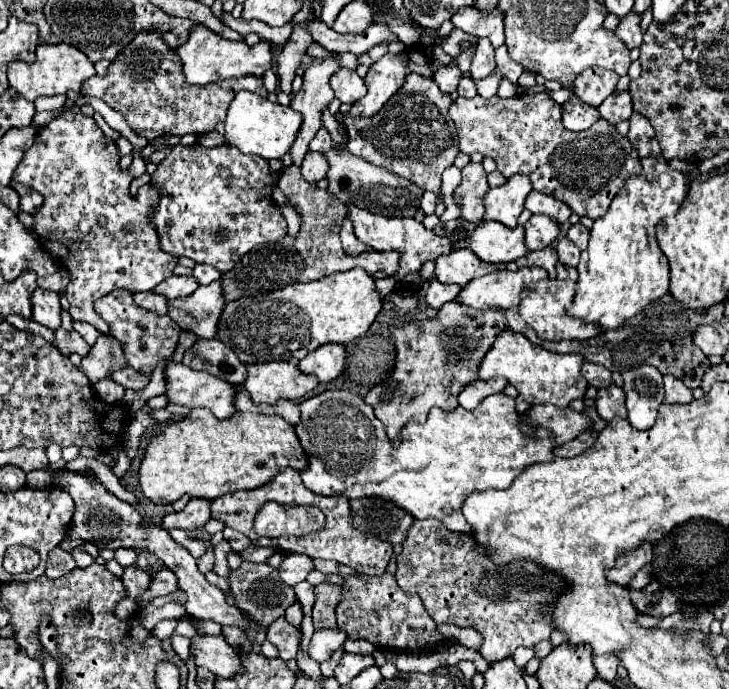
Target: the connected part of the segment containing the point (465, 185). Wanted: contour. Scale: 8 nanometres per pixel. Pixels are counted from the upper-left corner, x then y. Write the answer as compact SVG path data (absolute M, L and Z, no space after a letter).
M468 163L462 169L462 183L454 193L462 201L462 219L480 223L484 219L484 195L488 193L490 185L486 181L486 171L482 163Z

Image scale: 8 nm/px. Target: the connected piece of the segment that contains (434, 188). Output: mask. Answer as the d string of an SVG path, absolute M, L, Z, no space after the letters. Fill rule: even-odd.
M408 75L404 87L390 97L390 101L372 117L352 117L350 113L342 115L342 123L348 129L348 151L356 157L370 161L372 165L394 171L400 177L408 177L412 183L424 191L436 195L436 215L440 217L446 211L442 203L440 185L442 173L448 169L458 155L456 127L450 121L448 107L452 99L448 93L442 93L434 79L424 79ZM414 129L414 133L412 133Z

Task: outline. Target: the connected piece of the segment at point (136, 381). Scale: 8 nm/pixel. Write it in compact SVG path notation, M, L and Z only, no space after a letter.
M128 365L122 369L114 371L114 381L120 383L126 389L144 389L146 383L150 381L150 377L140 377L140 373L132 371Z

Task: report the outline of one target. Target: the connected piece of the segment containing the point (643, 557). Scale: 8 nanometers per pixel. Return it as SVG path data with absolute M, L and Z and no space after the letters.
M644 541L644 543L640 543L634 551L622 553L622 555L616 559L614 567L606 569L606 581L626 587L626 585L632 581L632 577L634 577L650 559L652 559L652 545Z

